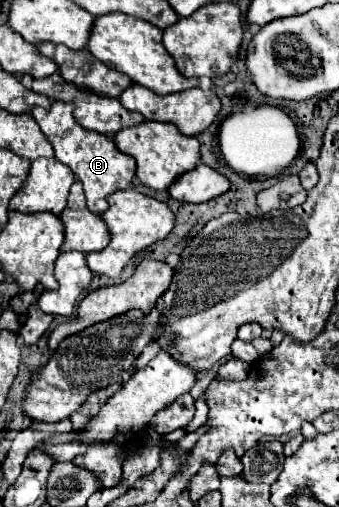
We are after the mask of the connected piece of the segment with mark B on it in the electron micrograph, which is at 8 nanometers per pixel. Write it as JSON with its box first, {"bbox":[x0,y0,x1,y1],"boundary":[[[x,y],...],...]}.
{"bbox":[31,103,135,213],"boundary":[[[51,103],[51,109],[33,107],[31,109],[33,119],[41,127],[43,135],[49,139],[49,143],[55,149],[55,159],[71,167],[75,177],[83,183],[85,197],[87,197],[87,209],[93,213],[103,213],[107,209],[107,195],[127,189],[131,185],[131,179],[135,175],[135,159],[117,151],[115,143],[107,139],[101,133],[87,131],[81,127],[73,117],[73,105],[71,103]]]}

